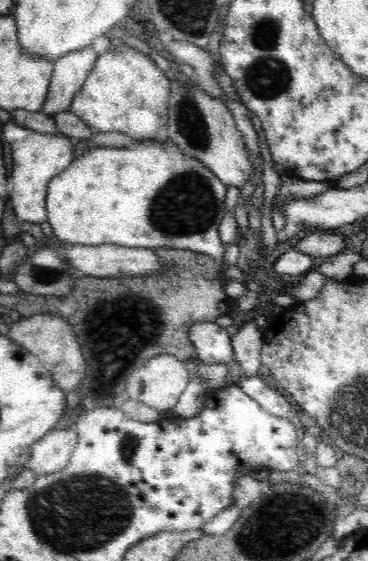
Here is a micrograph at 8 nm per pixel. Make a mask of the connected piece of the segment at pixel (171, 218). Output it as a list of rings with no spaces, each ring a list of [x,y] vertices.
[[[155,140],[134,141],[130,147],[110,148],[97,147],[89,150],[76,158],[61,174],[53,177],[47,187],[46,209],[49,224],[52,226],[52,232],[57,236],[57,240],[62,242],[62,246],[67,244],[77,244],[83,246],[99,245],[123,245],[123,246],[143,246],[143,248],[175,248],[181,250],[192,250],[196,253],[209,255],[220,264],[223,261],[225,252],[224,243],[219,237],[219,224],[225,216],[225,200],[228,186],[225,186],[202,162],[196,158],[183,154],[178,150],[168,150],[163,147],[163,143],[157,143]]]

